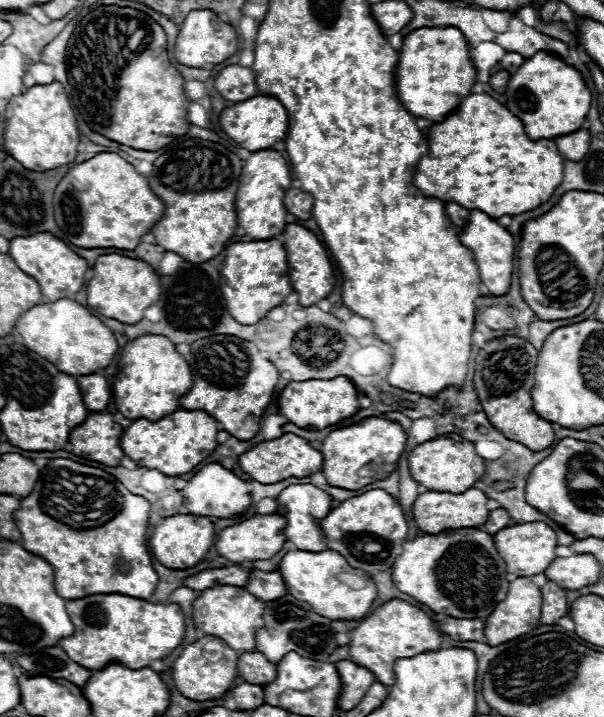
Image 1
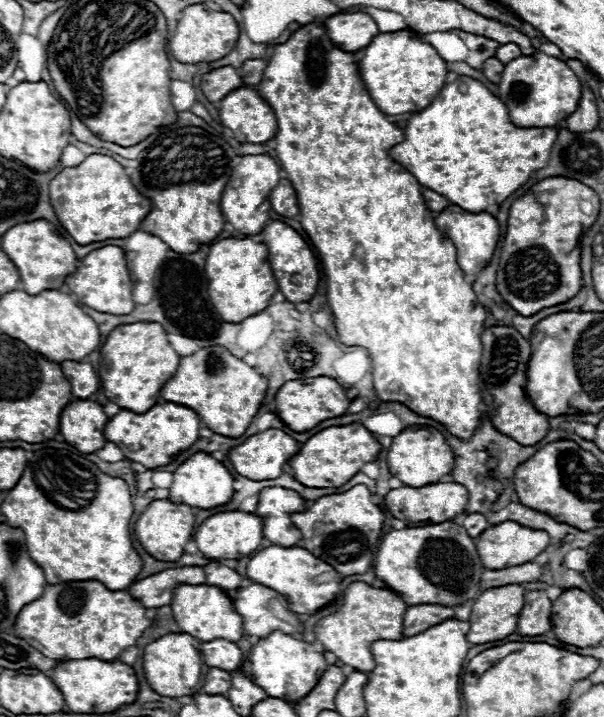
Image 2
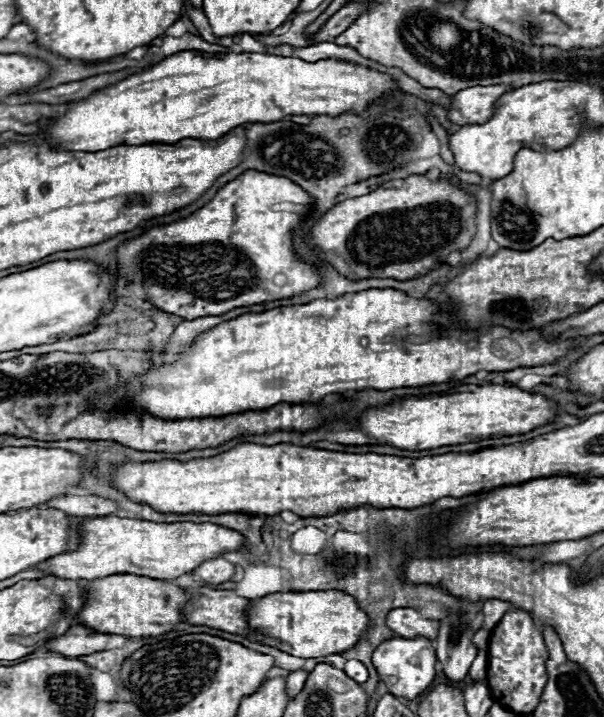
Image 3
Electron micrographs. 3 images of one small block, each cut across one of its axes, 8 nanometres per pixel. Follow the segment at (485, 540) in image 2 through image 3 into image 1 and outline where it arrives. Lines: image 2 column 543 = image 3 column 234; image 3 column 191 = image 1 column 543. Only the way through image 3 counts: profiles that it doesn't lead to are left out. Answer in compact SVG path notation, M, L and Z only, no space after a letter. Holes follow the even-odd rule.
M526 522L526 524L508 526L500 532L496 532L492 538L496 540L496 550L500 552L500 556L504 556L508 572L512 572L516 576L542 574L544 568L548 568L548 564L552 564L552 560L556 558L556 554L554 554L556 546L558 546L556 532L544 522Z

